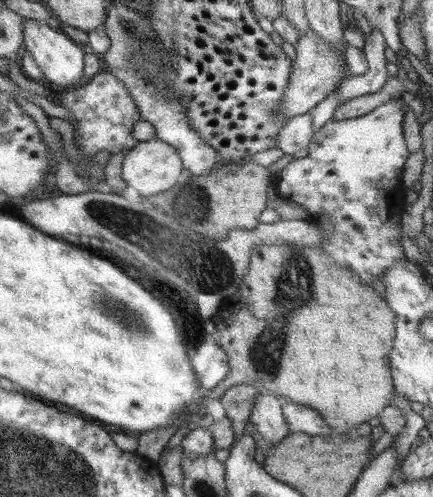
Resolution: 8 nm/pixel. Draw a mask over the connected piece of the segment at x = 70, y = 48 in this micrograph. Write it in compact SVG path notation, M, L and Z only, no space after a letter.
M26 19L21 28L24 38L24 48L30 52L34 62L44 73L43 81L50 82L60 86L63 90L79 87L85 82L83 75L84 70L84 52L76 42L70 40L63 32L57 32L51 28L48 23L38 19Z

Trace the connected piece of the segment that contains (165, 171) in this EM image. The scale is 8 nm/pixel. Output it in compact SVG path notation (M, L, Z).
M156 138L146 142L138 141L123 158L121 175L127 186L138 190L144 198L150 198L150 194L160 194L170 190L178 180L182 172L183 164L177 150Z

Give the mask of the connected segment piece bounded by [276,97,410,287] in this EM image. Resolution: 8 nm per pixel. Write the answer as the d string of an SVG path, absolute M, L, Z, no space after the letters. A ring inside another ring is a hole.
M395 97L364 116L328 121L314 132L308 148L279 172L279 186L276 184L281 198L300 204L308 212L306 220L321 228L324 240L320 248L324 253L336 263L349 266L360 277L360 283L368 287L374 280L382 280L384 273L394 264L406 260L400 235L401 220L393 215L393 210L398 210L398 207L392 200L410 153L401 125L404 120L403 104L402 97Z

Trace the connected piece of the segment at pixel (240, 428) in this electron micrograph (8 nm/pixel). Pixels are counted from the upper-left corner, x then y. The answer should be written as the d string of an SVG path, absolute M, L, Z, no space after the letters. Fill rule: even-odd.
M242 384L231 387L221 398L221 403L226 410L227 417L232 421L232 432L234 433L234 442L232 442L229 448L234 447L234 444L245 432L246 423L251 415L253 400L256 396L260 396L260 393L261 391L256 389L256 387Z

